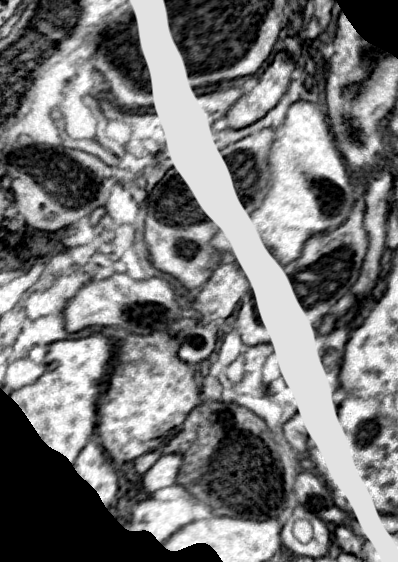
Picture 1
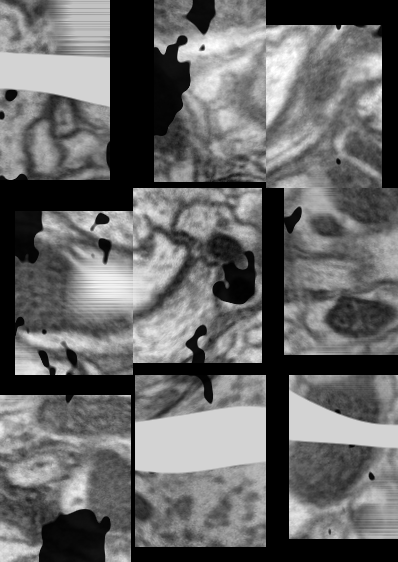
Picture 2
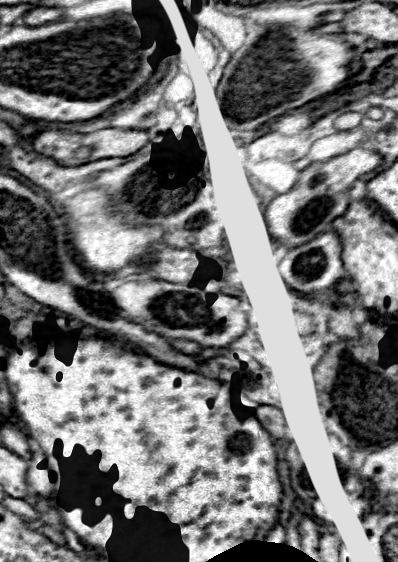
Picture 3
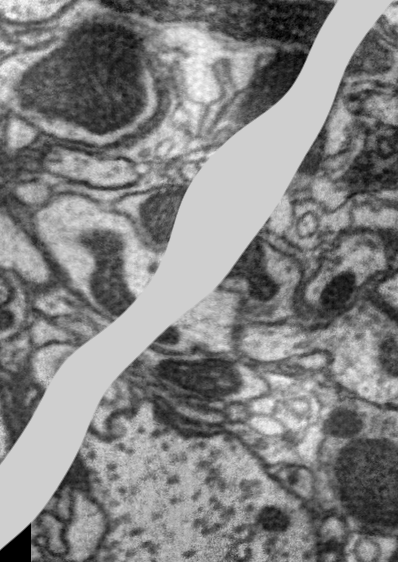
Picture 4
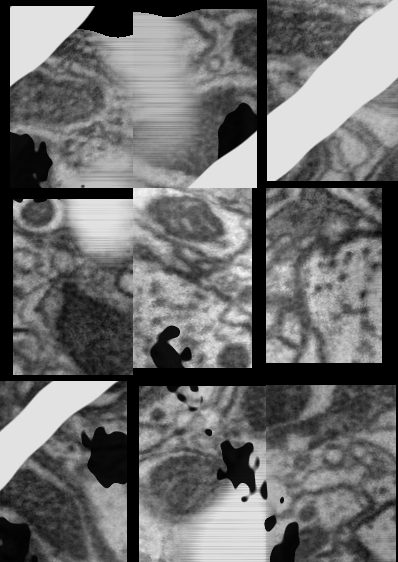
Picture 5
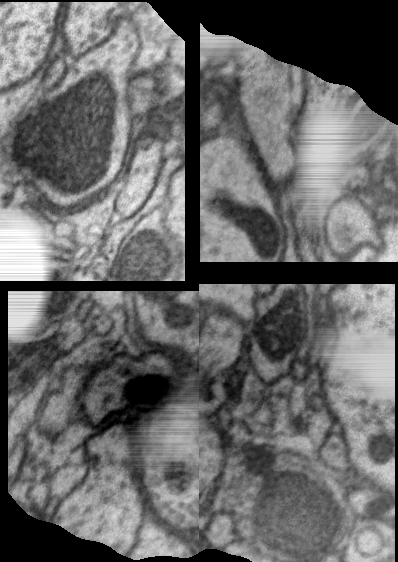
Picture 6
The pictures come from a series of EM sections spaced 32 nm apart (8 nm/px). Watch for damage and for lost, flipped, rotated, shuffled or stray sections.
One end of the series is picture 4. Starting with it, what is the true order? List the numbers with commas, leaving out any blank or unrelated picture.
4, 6, 1, 2, 5, 3

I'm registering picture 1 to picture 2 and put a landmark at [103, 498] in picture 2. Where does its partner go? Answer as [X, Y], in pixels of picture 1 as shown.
[60, 189]

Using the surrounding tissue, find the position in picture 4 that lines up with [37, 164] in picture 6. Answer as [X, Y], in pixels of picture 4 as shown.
[123, 59]

